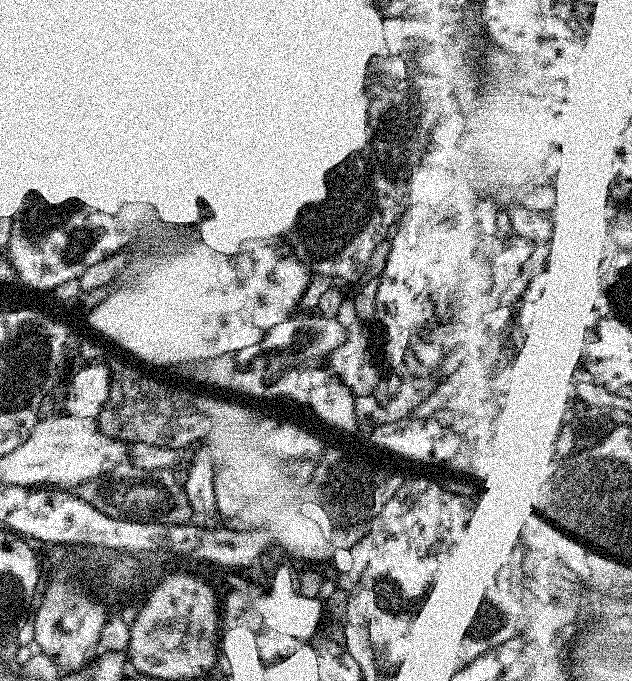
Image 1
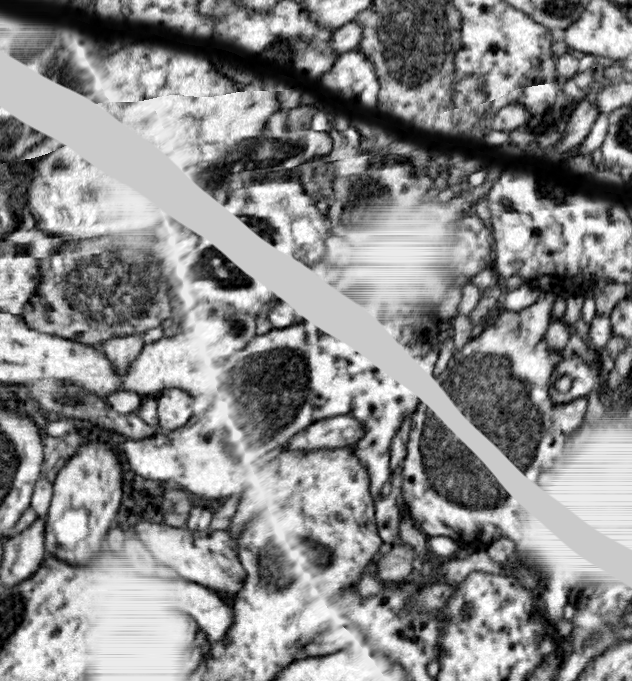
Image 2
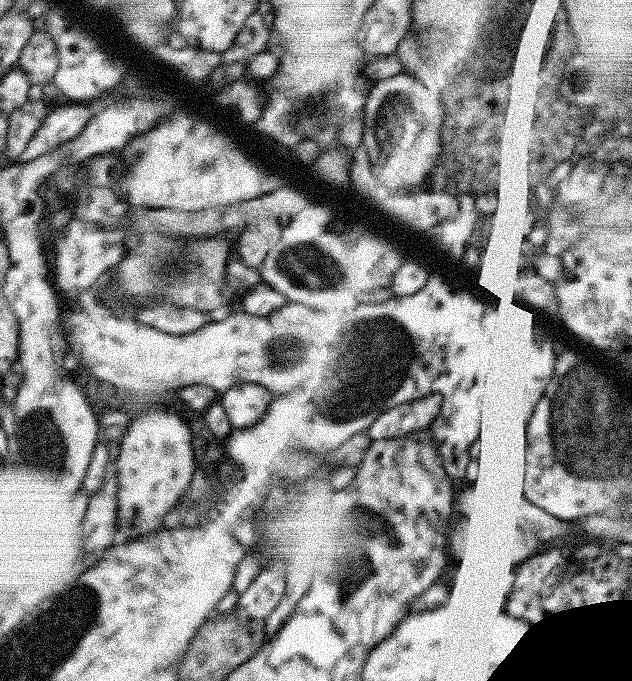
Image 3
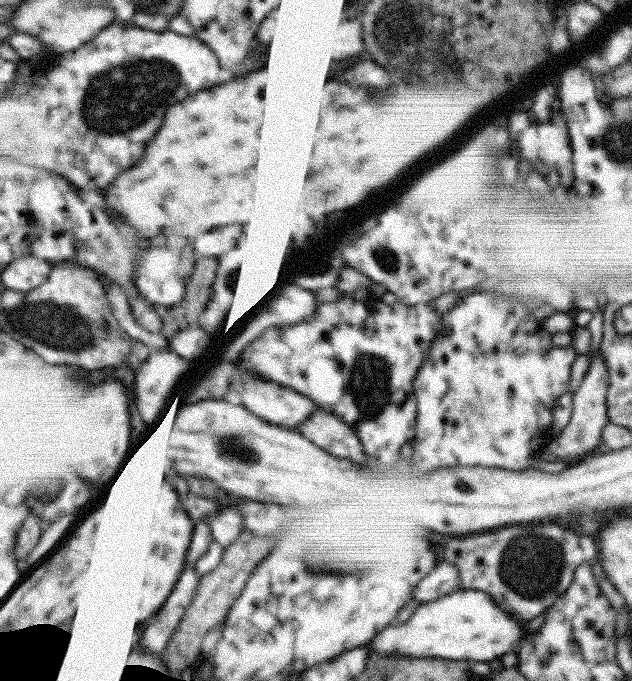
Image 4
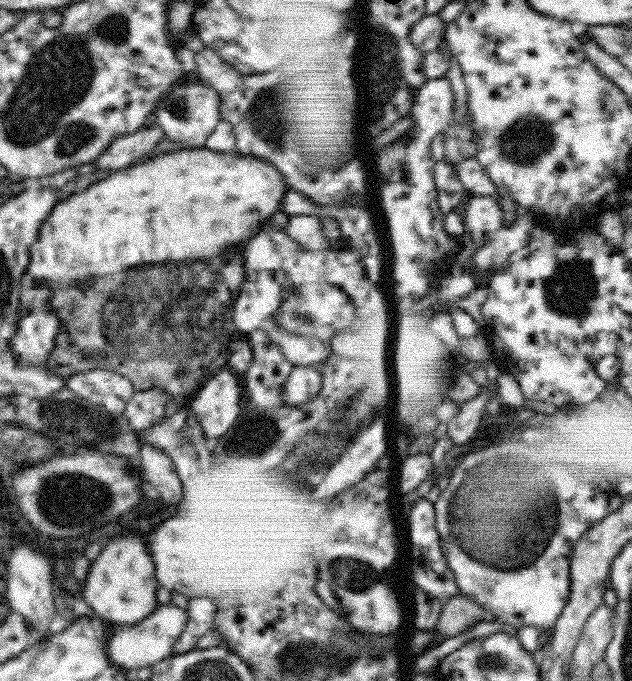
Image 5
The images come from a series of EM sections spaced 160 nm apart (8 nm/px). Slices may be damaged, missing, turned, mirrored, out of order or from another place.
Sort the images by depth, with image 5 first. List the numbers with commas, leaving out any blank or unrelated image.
5, 1, 2, 3, 4

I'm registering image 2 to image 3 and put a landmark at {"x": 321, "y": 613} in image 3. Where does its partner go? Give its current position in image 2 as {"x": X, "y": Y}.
{"x": 235, "y": 646}

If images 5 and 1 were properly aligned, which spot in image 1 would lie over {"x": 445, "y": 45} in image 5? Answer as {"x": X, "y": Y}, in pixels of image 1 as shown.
{"x": 461, "y": 43}

